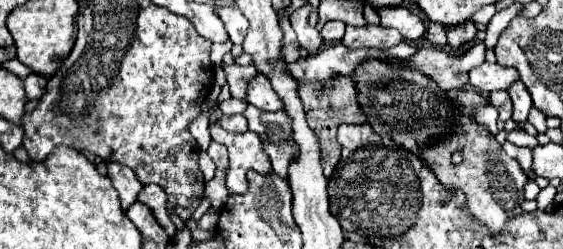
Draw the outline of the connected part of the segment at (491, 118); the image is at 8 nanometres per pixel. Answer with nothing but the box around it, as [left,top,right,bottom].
[474,104,498,134]

